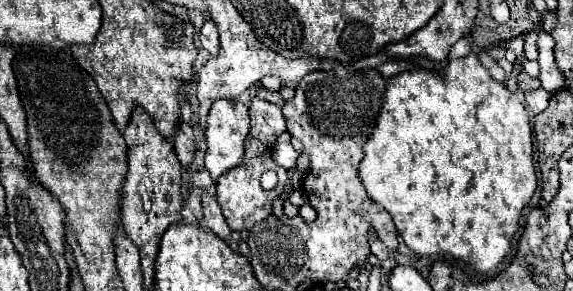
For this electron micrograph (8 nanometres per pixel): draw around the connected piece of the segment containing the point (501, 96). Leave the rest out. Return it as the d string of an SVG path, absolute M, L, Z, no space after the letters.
M470 53L468 57L452 59L446 65L444 73L440 73L440 75L432 75L428 71L418 71L418 69L394 75L388 81L386 93L384 93L384 105L382 105L378 115L380 117L376 119L376 129L372 131L372 135L368 137L368 143L364 145L364 157L362 157L360 167L358 167L360 181L364 183L364 187L368 191L368 197L374 203L378 203L380 207L384 207L392 215L398 233L402 235L404 243L414 253L426 255L426 257L450 255L454 259L462 259L464 263L468 263L474 271L478 271L482 275L488 273L488 271L494 271L502 263L502 259L510 255L510 251L512 251L512 237L514 237L514 233L520 227L522 209L530 203L530 199L532 199L532 195L536 191L536 183L538 183L536 171L534 171L532 129L530 129L528 113L526 113L526 107L522 105L522 101L514 93L510 93L504 83L494 81L488 75L488 71L480 65L476 53Z

